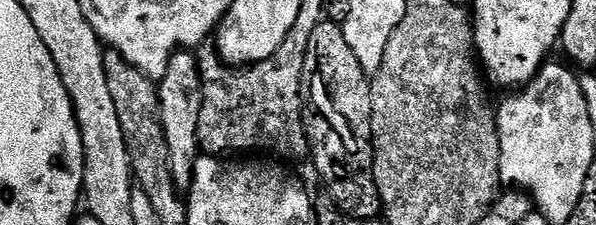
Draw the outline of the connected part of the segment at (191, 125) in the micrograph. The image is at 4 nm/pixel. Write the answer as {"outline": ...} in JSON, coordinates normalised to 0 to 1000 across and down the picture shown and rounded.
{"outline":[[[304,222],[284,280],[284,320],[267,364],[270,418],[270,538],[284,653],[284,724],[290,738],[290,800],[299,840],[315,840],[324,813],[324,724],[334,689],[331,564],[337,484],[337,316],[322,227]]]}

